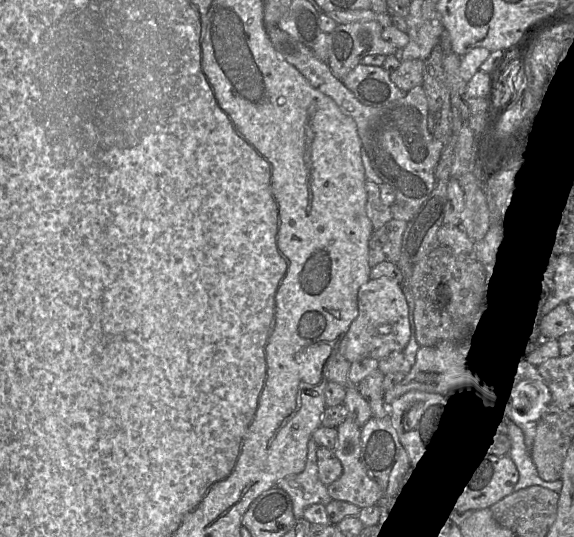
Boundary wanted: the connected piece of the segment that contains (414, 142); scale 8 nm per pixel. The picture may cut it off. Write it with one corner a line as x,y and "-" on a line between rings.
278,26
267,28
274,48
320,92
330,97
357,125
362,146
377,175
394,187
395,201
390,207
393,218
409,221
426,201
435,186
435,169
444,145
428,129
429,108
422,85
412,88
406,96
381,106
360,102
332,73
328,63
319,60
303,43

